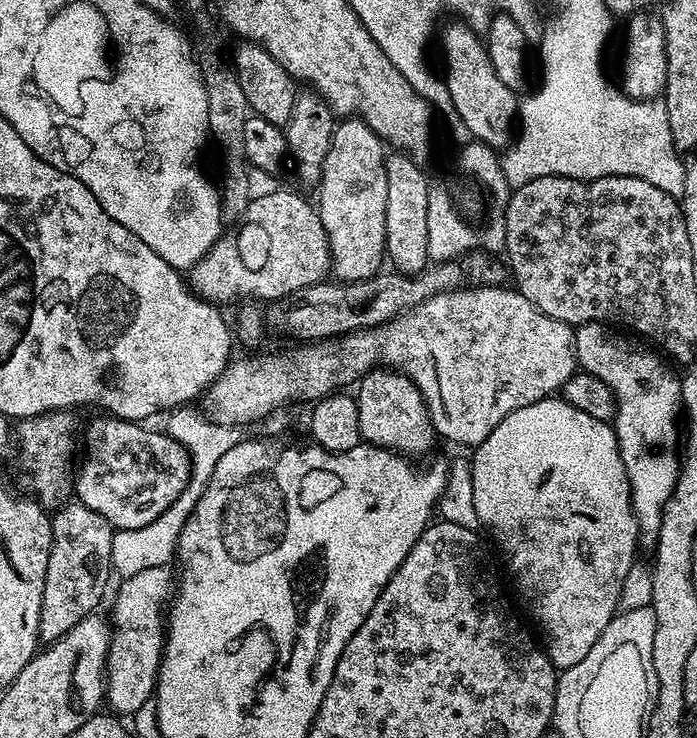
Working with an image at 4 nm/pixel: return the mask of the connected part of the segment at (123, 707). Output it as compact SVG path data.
M168 564L150 566L150 570L140 570L133 576L125 576L119 581L120 589L112 600L110 627L112 641L108 651L106 669L106 704L113 713L136 712L144 703L153 699L156 691L156 675L160 672L160 660L164 657L166 639L166 609L174 596L174 572Z

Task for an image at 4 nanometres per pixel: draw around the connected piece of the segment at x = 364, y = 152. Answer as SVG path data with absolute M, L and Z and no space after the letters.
M344 118L337 123L318 191L318 211L330 242L331 275L337 281L365 280L381 271L386 260L385 141L365 120Z

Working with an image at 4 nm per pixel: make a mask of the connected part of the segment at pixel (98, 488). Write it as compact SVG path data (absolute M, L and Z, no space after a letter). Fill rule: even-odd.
M107 418L108 420L96 420L88 428L88 457L84 461L79 461L78 471L74 476L74 496L77 501L86 506L90 506L90 510L98 510L98 514L102 514L102 518L106 518L106 522L112 524L113 529L134 530L146 526L150 522L154 522L154 518L158 518L158 514L166 514L166 510L170 510L170 506L174 506L174 502L178 498L178 494L182 494L182 490L188 488L188 483L192 477L192 460L188 457L188 452L177 440L169 436L167 431L147 432L143 423L135 420L117 420L115 418Z

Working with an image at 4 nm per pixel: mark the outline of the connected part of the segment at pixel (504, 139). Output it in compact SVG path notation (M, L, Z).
M463 22L452 23L456 24L448 24L444 28L444 72L442 68L444 85L450 90L450 102L454 102L454 110L458 110L464 128L473 141L497 150L507 149L514 132L514 121L518 116L517 93L507 88L498 79L498 74L494 74L494 65L490 62L487 43L481 37L480 40L476 37L479 36L477 29Z

